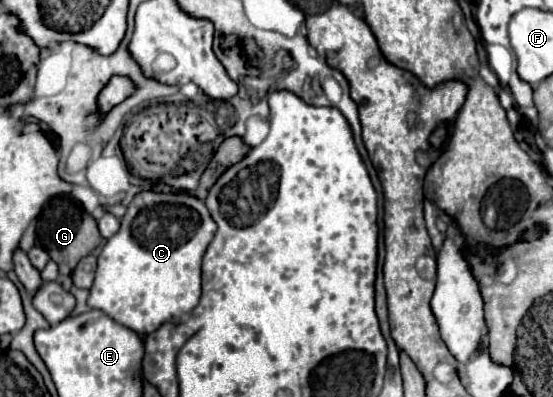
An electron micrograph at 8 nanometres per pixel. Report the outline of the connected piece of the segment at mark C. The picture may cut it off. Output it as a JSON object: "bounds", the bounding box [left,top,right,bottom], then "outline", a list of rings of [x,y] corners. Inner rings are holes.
{"bounds":[88,192,216,334],"outline":[[[140,192],[130,202],[120,230],[106,240],[100,256],[96,278],[90,288],[88,306],[106,312],[118,324],[134,330],[136,334],[150,334],[160,322],[180,322],[182,314],[188,314],[200,300],[200,264],[202,256],[216,234],[216,224],[210,218],[208,208],[198,198],[176,192]]]}

